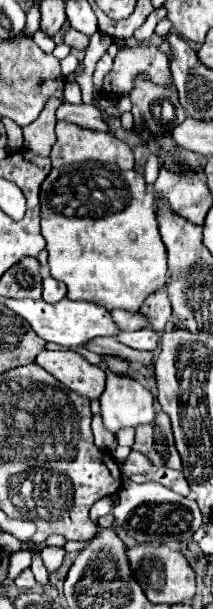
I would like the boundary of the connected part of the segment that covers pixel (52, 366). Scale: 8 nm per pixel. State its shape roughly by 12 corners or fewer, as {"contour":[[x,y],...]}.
{"contour":[[44,350],[36,364],[66,388],[96,400],[106,374],[74,350]]}

